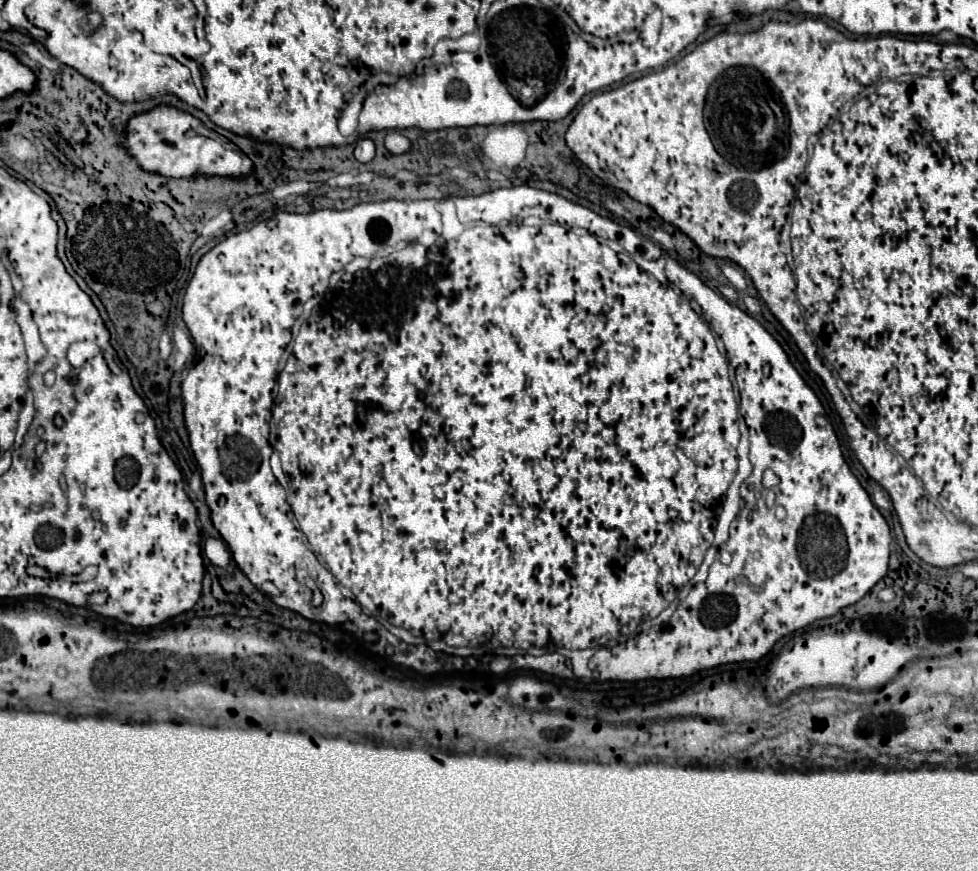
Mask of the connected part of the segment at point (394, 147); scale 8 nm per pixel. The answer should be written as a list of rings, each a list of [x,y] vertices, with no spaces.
[[[390,131],[390,133],[386,135],[386,149],[388,149],[390,153],[406,153],[410,147],[412,147],[412,143],[410,143],[408,137],[404,137],[402,133]]]

